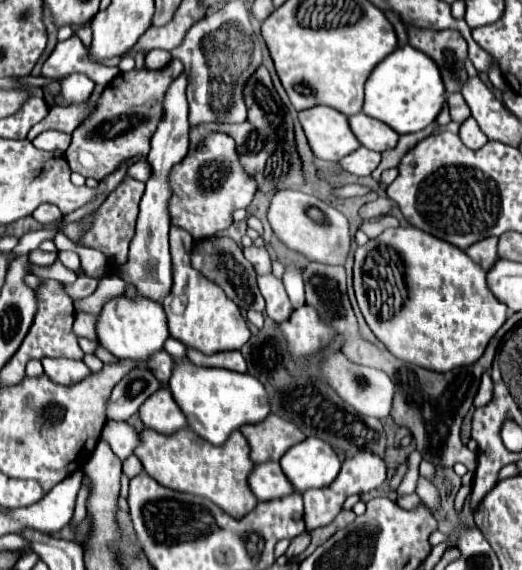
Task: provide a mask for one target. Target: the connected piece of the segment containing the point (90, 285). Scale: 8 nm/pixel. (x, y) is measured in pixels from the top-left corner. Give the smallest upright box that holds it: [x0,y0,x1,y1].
[64,276,98,300]

